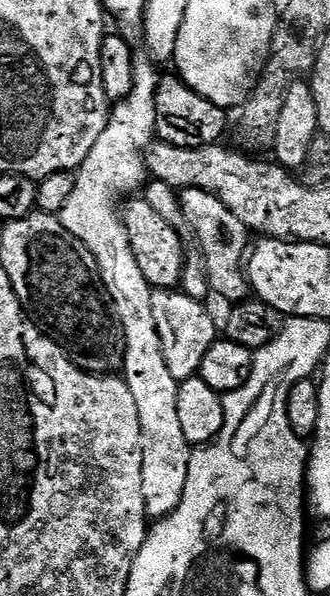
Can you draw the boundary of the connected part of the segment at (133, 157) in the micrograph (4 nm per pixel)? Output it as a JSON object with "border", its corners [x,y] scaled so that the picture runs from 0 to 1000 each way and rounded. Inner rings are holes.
{"border":[[[406,96],[403,146],[333,183],[324,215],[312,228],[288,235],[288,248],[264,255],[264,268],[252,268],[227,289],[227,322],[215,322],[203,342],[191,342],[179,364],[203,389],[215,389],[215,396],[236,399],[294,431],[306,478],[318,482],[336,518],[379,559],[373,633],[421,683],[433,846],[455,871],[485,872],[521,862],[555,836],[555,819],[567,819],[579,750],[542,711],[542,644],[506,619],[506,604],[494,604],[494,584],[470,550],[470,530],[458,517],[464,487],[433,456],[421,456],[415,433],[397,423],[397,409],[361,357],[361,341],[412,327],[442,310],[439,255],[464,243],[476,221],[470,148],[482,117],[448,96],[439,97]]]}

